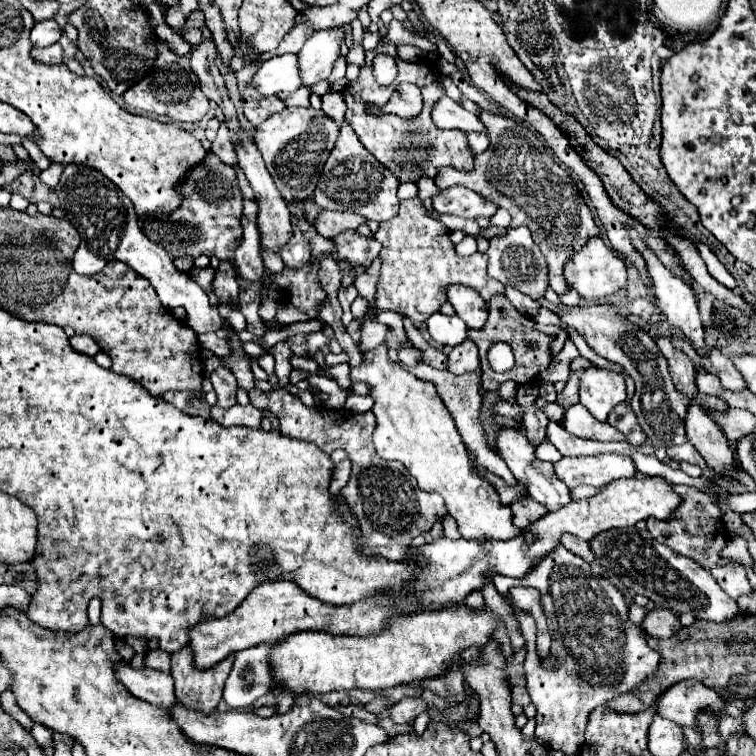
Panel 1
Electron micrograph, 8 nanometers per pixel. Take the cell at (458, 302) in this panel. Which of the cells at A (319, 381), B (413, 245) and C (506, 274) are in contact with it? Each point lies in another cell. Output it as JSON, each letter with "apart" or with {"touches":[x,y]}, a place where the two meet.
{"A":"apart","B":{"touches":[468,287]},"C":"apart"}

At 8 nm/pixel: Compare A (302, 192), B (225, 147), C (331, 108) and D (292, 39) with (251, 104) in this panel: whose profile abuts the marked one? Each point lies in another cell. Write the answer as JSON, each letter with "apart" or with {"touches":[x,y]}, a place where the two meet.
{"A":{"touches":[270,116]},"B":"apart","C":"apart","D":"apart"}

